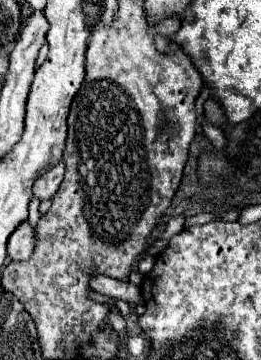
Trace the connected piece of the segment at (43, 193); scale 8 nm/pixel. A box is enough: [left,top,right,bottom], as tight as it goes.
[34,161,64,201]

